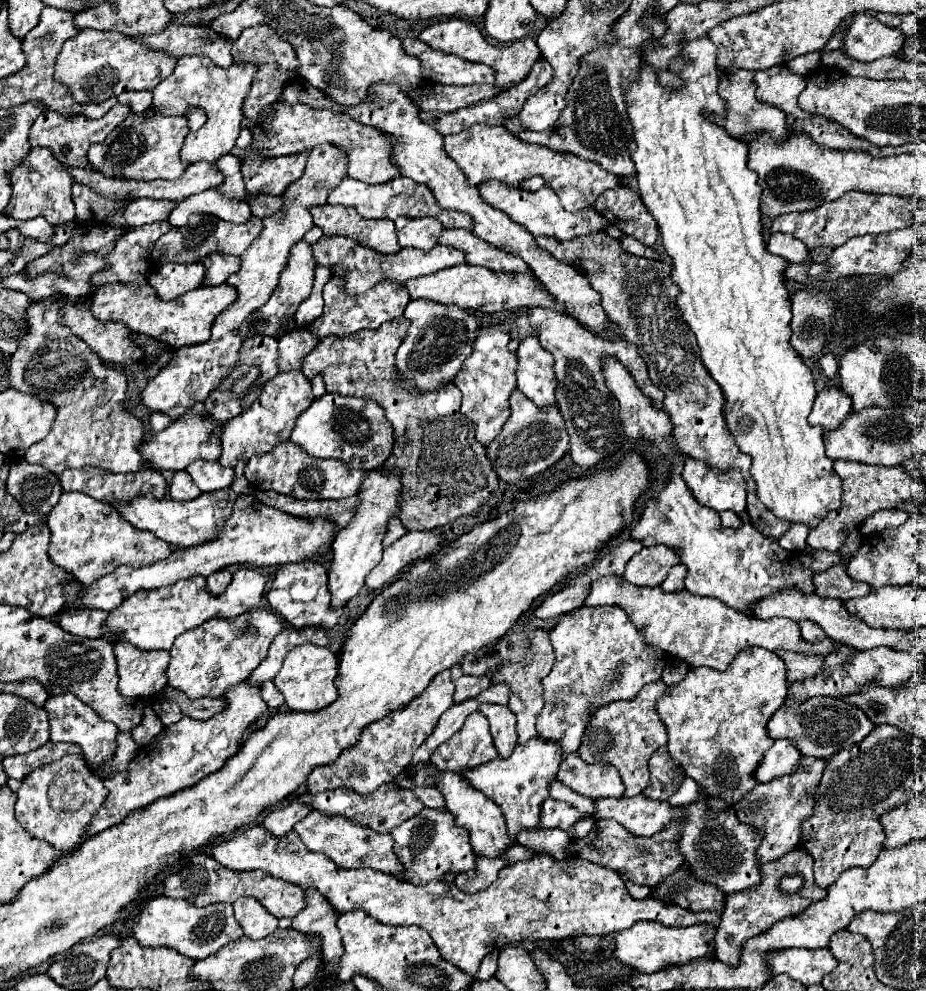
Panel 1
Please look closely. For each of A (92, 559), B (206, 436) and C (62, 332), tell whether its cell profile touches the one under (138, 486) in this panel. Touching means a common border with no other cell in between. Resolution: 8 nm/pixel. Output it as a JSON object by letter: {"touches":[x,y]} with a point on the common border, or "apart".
{"A":{"touches":[89,495]},"B":{"touches":[151,469]},"C":{"touches":[101,469]}}

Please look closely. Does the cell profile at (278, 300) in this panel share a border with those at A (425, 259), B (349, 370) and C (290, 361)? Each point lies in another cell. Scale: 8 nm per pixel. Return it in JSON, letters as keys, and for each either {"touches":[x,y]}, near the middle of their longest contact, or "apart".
{"A":{"touches":[313,255]},"B":"apart","C":{"touches":[285,334]}}

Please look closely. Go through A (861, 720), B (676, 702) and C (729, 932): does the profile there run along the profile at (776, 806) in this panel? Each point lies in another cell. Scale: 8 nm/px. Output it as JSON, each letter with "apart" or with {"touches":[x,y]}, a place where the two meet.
{"A":{"touches":[815,757]},"B":{"touches":[744,795]},"C":{"touches":[781,856]}}

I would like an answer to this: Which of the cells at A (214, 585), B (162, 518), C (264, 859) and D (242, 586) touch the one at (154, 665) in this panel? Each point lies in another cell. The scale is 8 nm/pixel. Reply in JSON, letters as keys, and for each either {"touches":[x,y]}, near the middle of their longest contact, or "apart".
{"A":"apart","B":"apart","C":"apart","D":{"touches":[141,648]}}

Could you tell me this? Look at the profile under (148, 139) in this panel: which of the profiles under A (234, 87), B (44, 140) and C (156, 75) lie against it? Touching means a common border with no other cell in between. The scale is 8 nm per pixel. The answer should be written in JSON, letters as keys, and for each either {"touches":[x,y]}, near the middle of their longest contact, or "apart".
{"A":{"touches":[165,115]},"B":{"touches":[105,138]},"C":"apart"}

